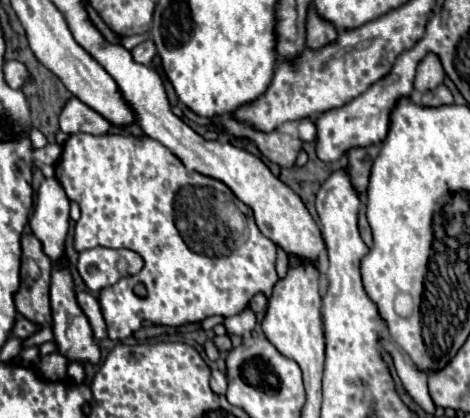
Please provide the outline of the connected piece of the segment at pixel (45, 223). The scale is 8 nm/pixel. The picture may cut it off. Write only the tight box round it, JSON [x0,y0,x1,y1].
[30,178,70,262]

